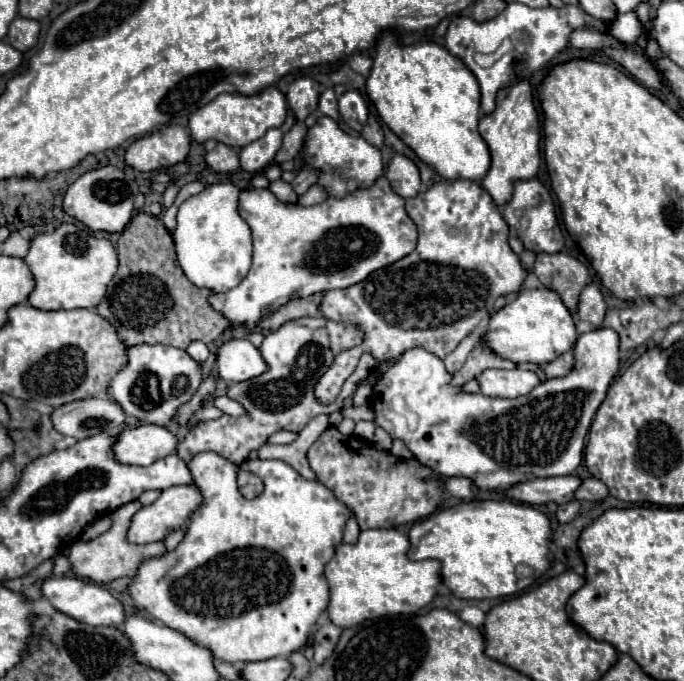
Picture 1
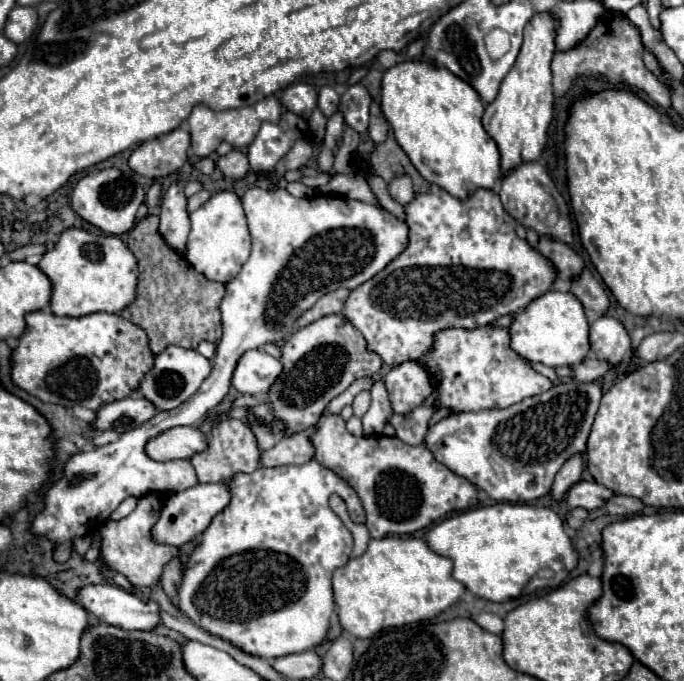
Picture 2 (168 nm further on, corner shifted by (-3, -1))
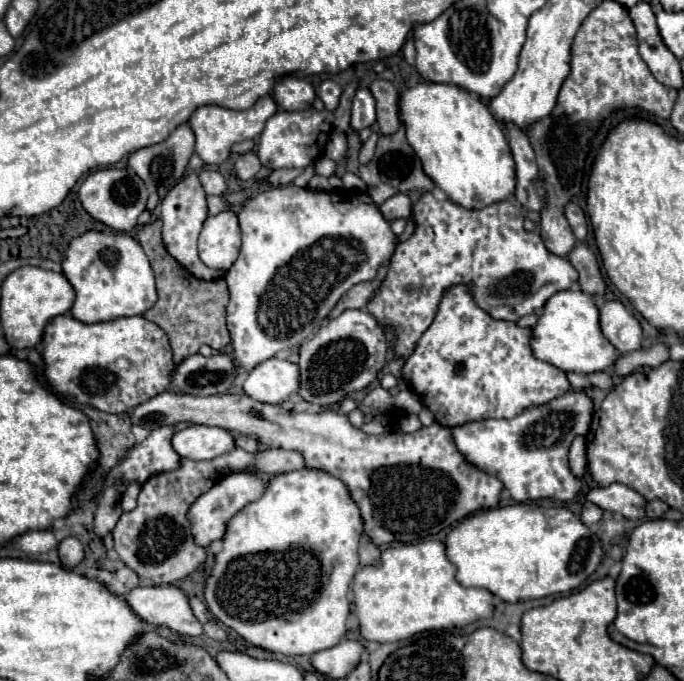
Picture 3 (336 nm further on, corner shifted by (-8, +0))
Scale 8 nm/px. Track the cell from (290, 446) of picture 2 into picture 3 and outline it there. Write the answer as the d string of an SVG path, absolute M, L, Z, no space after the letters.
M234 448L232 452L226 452L214 460L194 462L182 458L182 466L168 474L156 474L150 478L138 496L138 506L132 512L124 512L118 520L118 524L112 530L114 538L114 550L120 556L120 560L132 568L140 578L148 578L154 584L172 584L182 578L186 578L190 572L194 572L204 560L206 550L200 546L194 546L194 538L190 534L190 522L186 522L186 510L188 506L214 482L220 478L224 470L246 470L250 464L254 464L256 474L282 474L292 470L304 468L304 456L298 450L284 450L284 448L268 448L266 452L250 454L242 448Z

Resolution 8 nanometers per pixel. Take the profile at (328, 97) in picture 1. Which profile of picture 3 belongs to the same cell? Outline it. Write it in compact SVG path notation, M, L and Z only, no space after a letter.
M332 80L322 82L320 88L318 88L318 96L320 96L320 100L324 102L326 110L330 110L330 112L338 106L340 94L342 94L342 88L340 88L336 82L332 82Z

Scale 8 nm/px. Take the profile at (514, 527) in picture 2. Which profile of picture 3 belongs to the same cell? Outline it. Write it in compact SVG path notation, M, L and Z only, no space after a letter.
M510 504L460 520L446 536L446 556L456 564L462 586L484 588L504 602L524 602L578 588L600 564L602 548L598 536L568 508Z

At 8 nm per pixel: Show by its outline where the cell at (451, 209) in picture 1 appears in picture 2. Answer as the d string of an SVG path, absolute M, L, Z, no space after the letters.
M439 189L439 191L433 191L433 193L419 193L407 207L405 207L405 213L407 213L407 227L409 227L409 245L407 249L397 255L383 271L379 271L373 279L369 279L367 283L359 285L357 289L351 291L349 299L345 301L345 309L343 309L343 315L363 333L363 337L367 339L367 345L371 351L375 351L383 363L391 365L391 367L397 367L405 361L413 361L413 359L419 359L423 353L427 353L431 347L433 347L433 333L439 331L439 329L447 329L447 327L465 327L465 329L473 329L473 327L483 327L483 325L489 325L493 323L495 319L499 319L501 315L511 315L511 313L517 313L521 309L525 309L533 299L541 297L543 293L547 293L553 285L553 281L557 279L557 269L553 267L553 263L549 263L549 259L545 259L537 249L533 249L525 239L519 239L517 233L515 233L515 219L501 207L501 201L499 201L499 195L495 191L489 191L489 189L479 189L475 191L469 199L461 201L461 199L455 199L453 195L449 195L445 189Z

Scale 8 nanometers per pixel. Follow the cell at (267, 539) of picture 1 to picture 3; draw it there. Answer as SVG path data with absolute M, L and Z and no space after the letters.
M302 468L302 470L272 476L266 482L266 492L256 502L250 502L234 518L228 520L228 528L222 538L224 548L214 556L212 574L206 578L206 586L204 586L204 602L208 606L208 612L214 616L214 620L236 630L246 642L270 652L280 652L286 656L300 656L300 654L310 656L310 654L316 654L318 650L336 646L346 634L346 620L350 614L350 602L346 600L346 586L350 586L350 580L354 578L358 570L358 540L362 530L364 530L364 520L362 520L360 508L350 496L348 486L340 478L334 478L328 472L316 470L316 468Z

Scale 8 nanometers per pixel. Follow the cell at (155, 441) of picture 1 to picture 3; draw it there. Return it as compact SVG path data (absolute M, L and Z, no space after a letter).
M188 426L174 434L172 448L180 458L212 460L234 448L234 436L216 426Z

